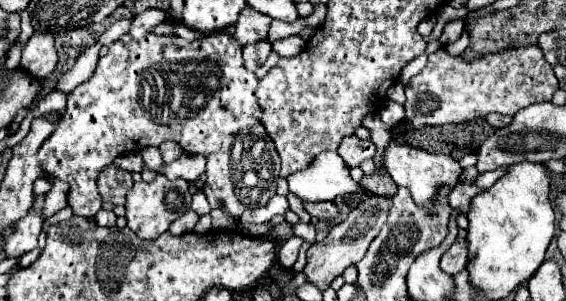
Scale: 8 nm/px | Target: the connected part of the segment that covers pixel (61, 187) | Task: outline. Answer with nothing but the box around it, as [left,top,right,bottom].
[41,175,69,219]

